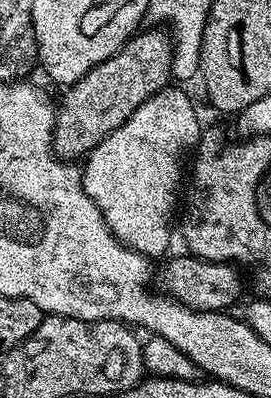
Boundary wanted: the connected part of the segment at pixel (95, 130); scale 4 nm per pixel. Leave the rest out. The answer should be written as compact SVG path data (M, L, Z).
M160 28L143 29L126 41L112 58L106 59L99 66L93 67L82 79L69 85L55 113L54 155L67 162L85 157L113 130L118 129L132 114L154 93L167 87L172 78L171 58L173 41L170 34Z

